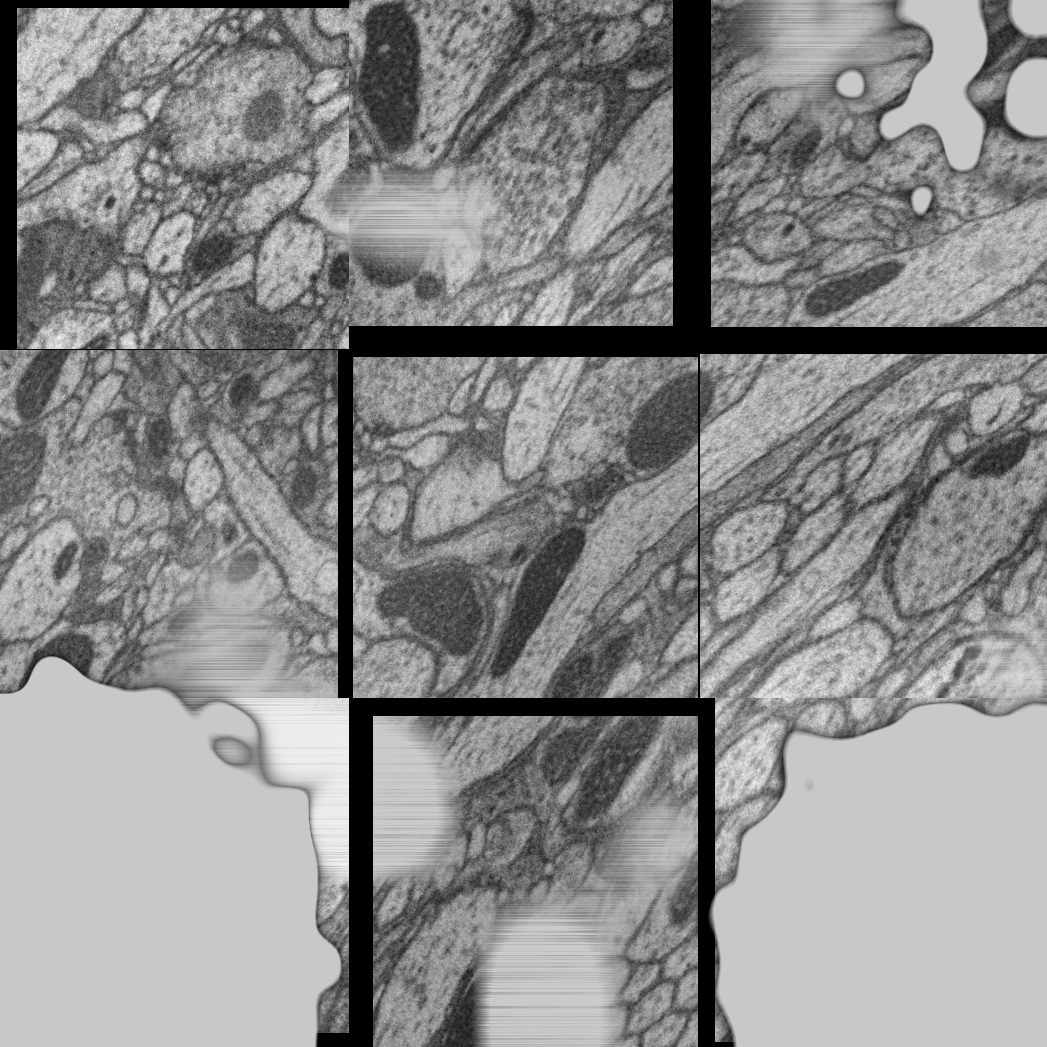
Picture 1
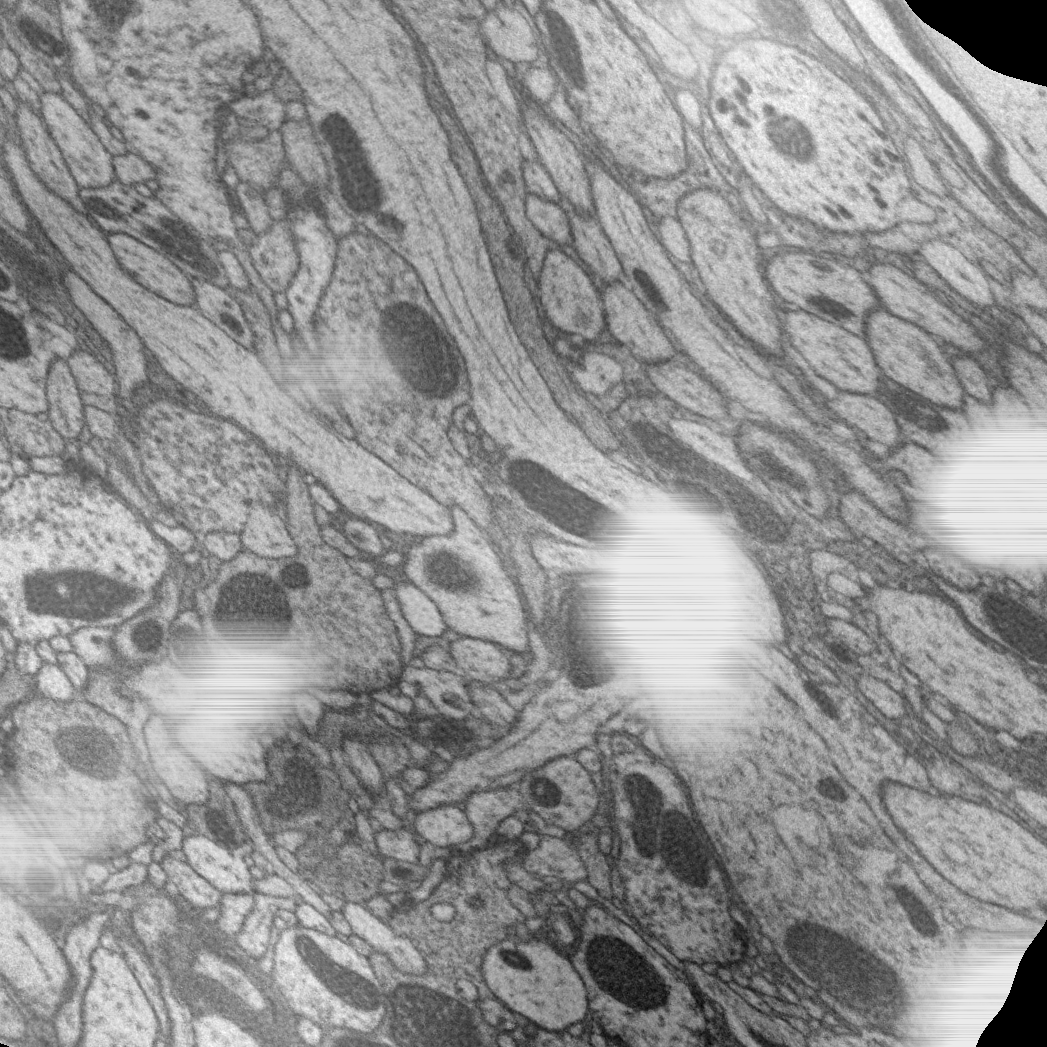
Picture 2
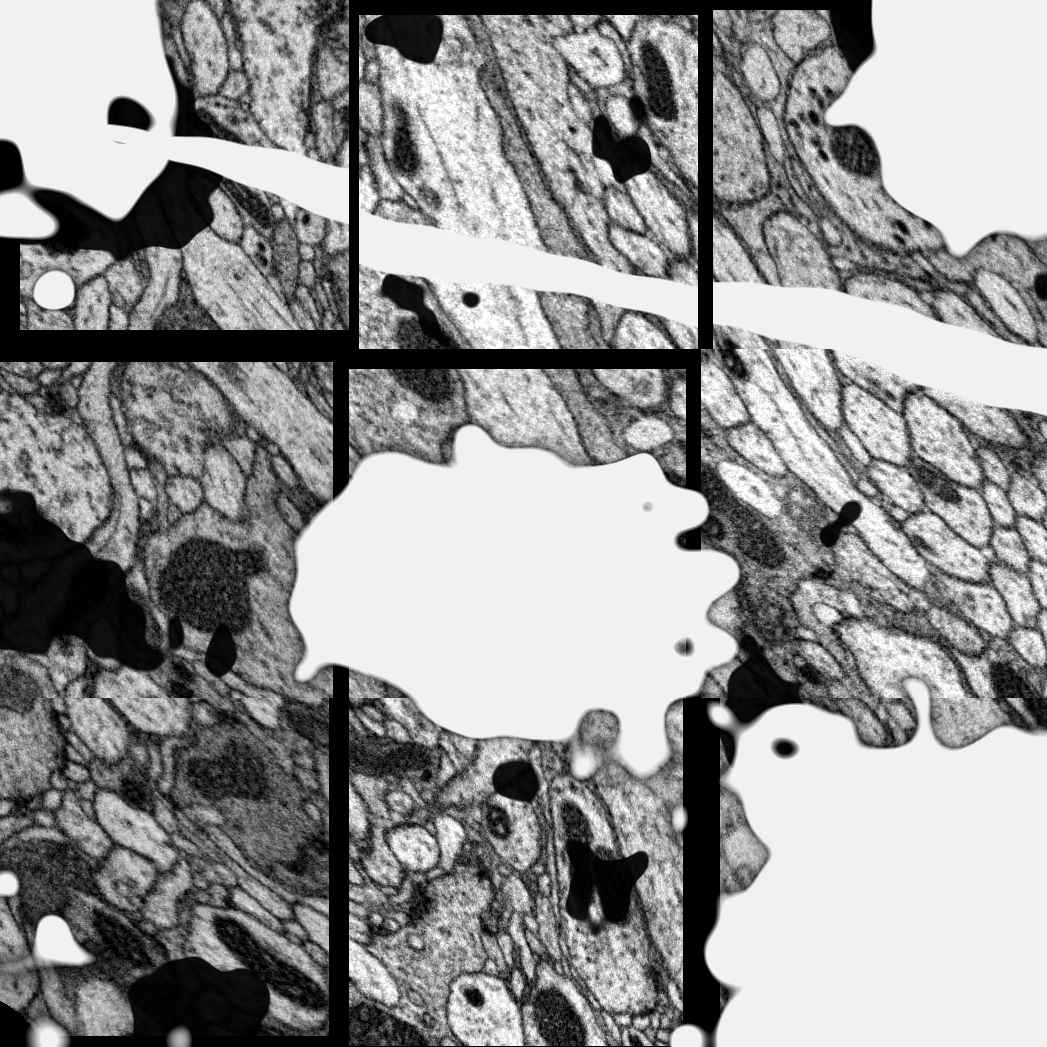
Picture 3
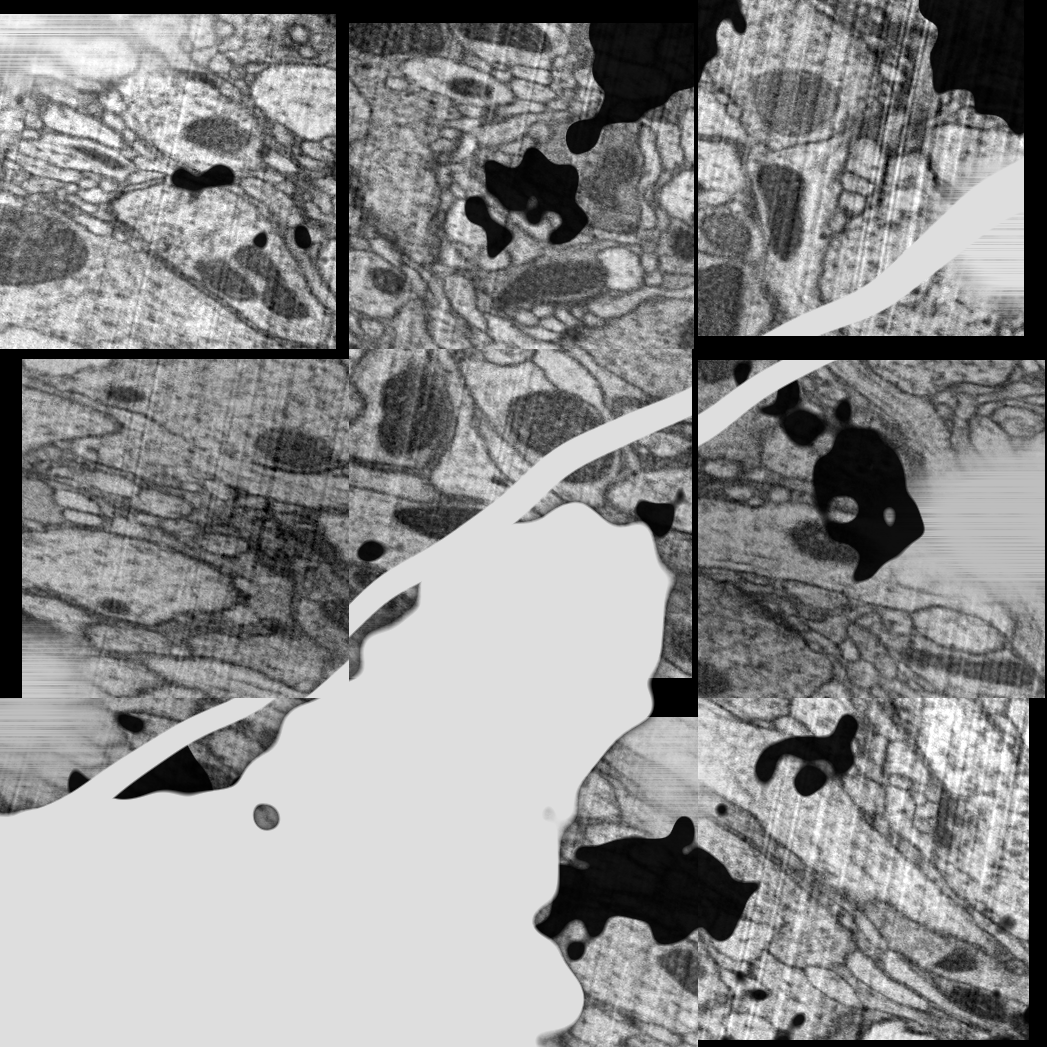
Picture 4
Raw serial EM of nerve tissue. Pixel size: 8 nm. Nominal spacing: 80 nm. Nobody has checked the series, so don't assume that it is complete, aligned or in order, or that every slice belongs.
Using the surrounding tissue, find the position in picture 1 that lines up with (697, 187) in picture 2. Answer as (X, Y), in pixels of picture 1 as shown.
(884, 637)

